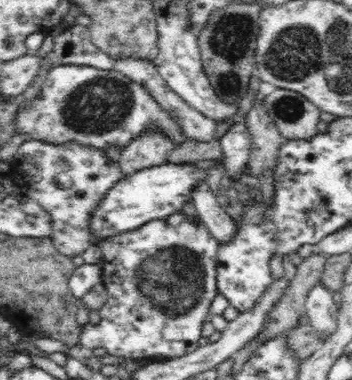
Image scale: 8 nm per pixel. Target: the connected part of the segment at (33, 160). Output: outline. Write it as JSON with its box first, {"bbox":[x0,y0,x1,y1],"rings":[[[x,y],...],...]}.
{"bbox":[16,140,123,258],"rings":[[[38,140],[23,143],[18,150],[16,159],[16,176],[20,186],[29,191],[30,198],[38,201],[52,219],[51,242],[55,250],[64,257],[71,258],[82,255],[93,243],[92,229],[89,228],[89,215],[95,211],[97,203],[103,199],[107,191],[123,179],[123,172],[119,168],[119,161],[110,162],[105,150],[87,148],[81,143],[51,144]]]}

